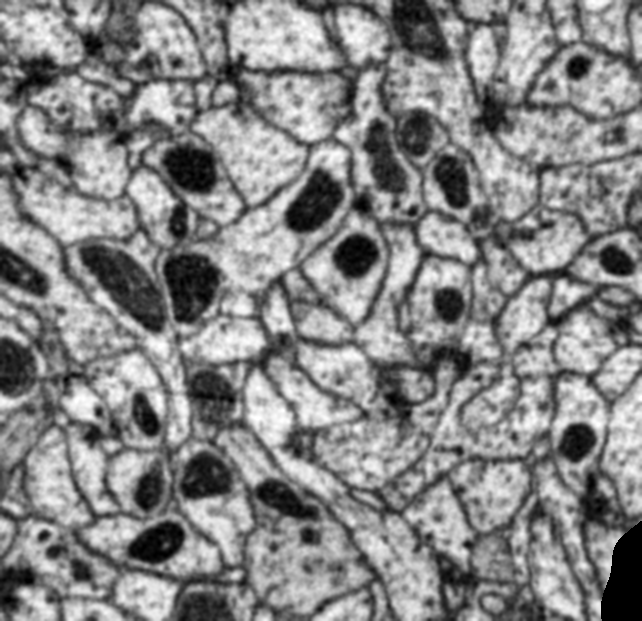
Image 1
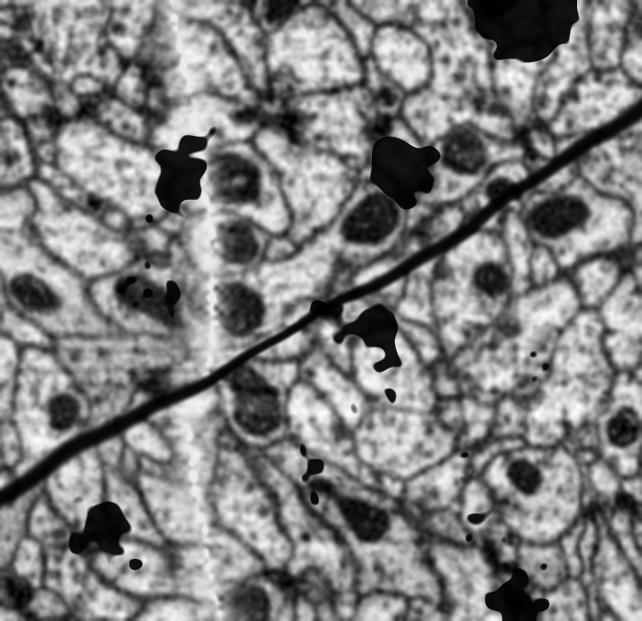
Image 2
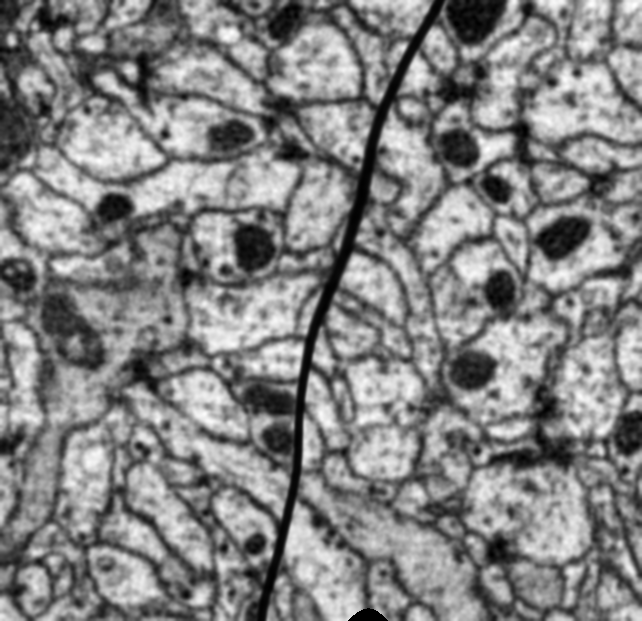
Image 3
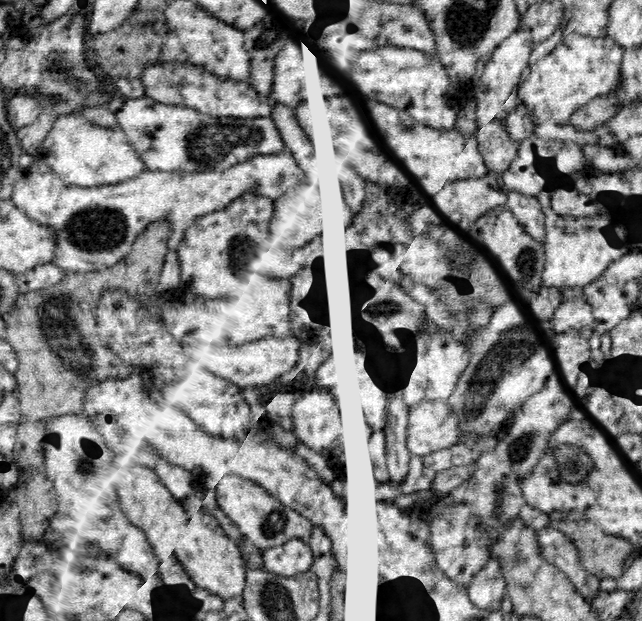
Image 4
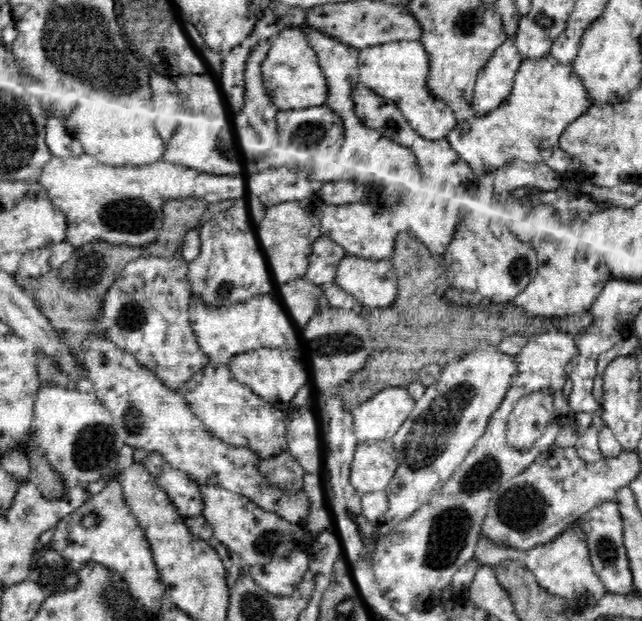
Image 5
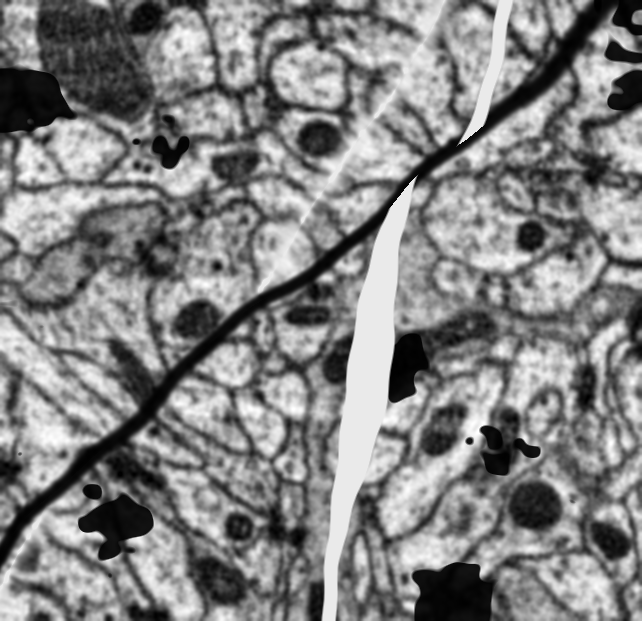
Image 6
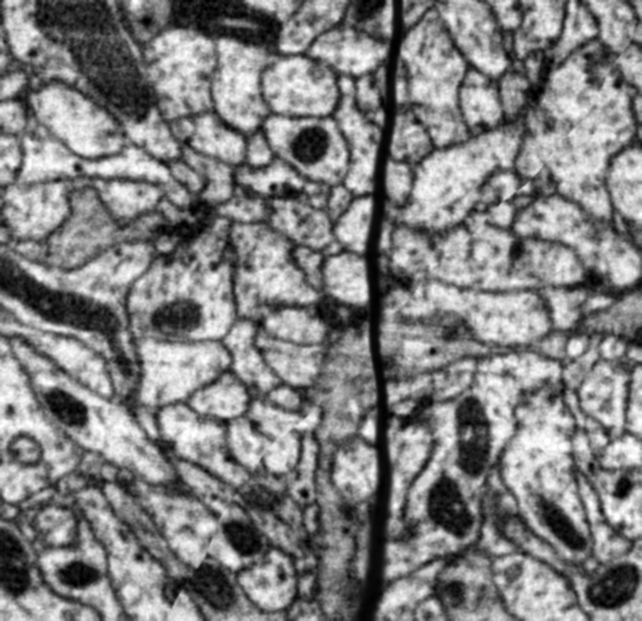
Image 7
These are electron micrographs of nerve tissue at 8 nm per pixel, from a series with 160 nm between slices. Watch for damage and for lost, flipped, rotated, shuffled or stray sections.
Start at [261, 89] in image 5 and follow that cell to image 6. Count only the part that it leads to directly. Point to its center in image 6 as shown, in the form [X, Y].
[285, 30]

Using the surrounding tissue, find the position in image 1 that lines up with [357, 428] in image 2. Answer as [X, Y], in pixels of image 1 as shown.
[312, 439]

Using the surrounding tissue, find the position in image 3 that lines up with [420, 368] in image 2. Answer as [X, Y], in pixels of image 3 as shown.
[418, 379]

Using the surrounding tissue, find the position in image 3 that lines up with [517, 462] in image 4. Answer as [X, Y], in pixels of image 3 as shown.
[458, 495]

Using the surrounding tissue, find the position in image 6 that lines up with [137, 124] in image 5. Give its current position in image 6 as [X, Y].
[109, 141]

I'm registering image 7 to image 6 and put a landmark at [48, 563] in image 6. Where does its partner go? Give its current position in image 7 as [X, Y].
[39, 590]

